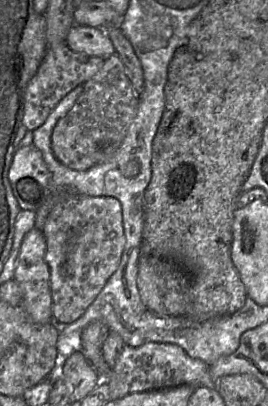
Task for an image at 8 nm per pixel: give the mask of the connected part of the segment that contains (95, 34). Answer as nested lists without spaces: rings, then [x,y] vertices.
[[[74,24],[67,34],[66,44],[74,52],[103,60],[116,52],[106,31],[91,26]]]

